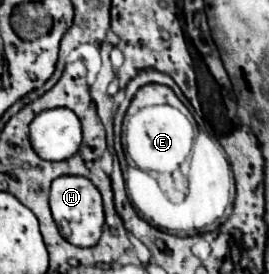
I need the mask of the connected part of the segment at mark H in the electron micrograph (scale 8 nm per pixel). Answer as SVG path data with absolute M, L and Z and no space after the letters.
M63 175L51 183L51 213L53 219L61 231L61 235L77 247L93 247L99 237L101 237L101 227L103 227L103 203L101 203L101 193L99 189L85 177L73 177L73 175Z

